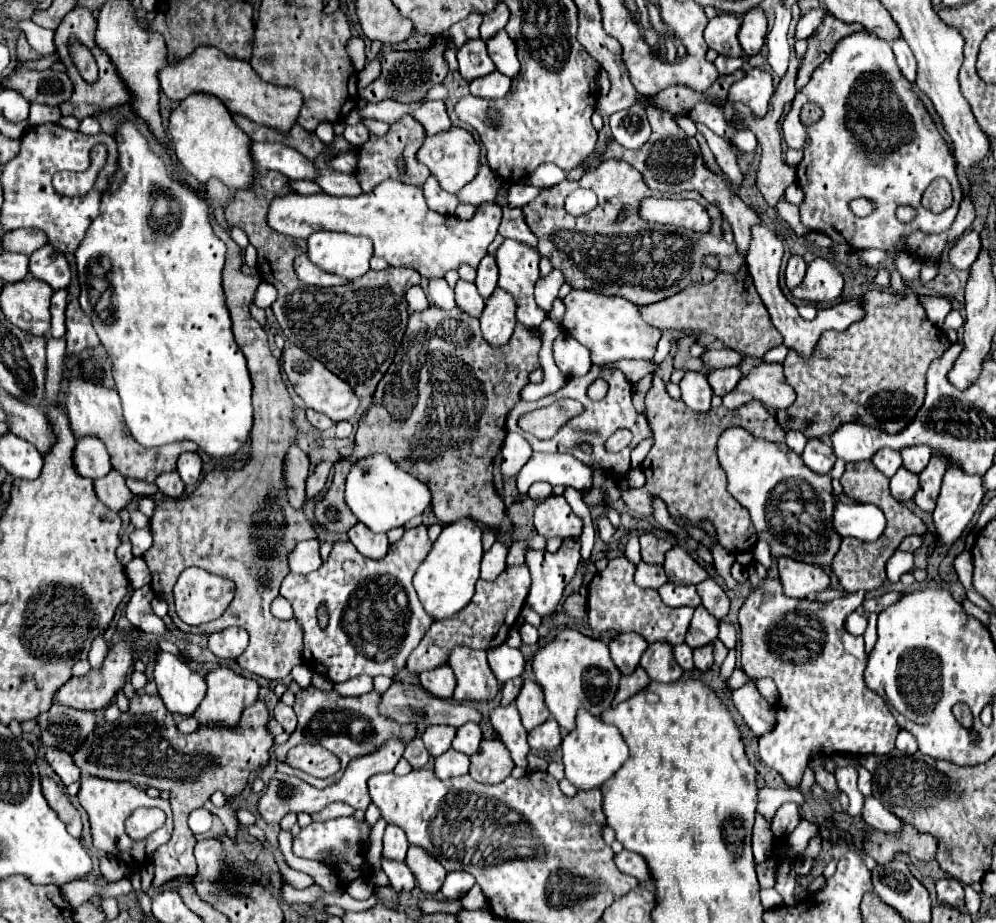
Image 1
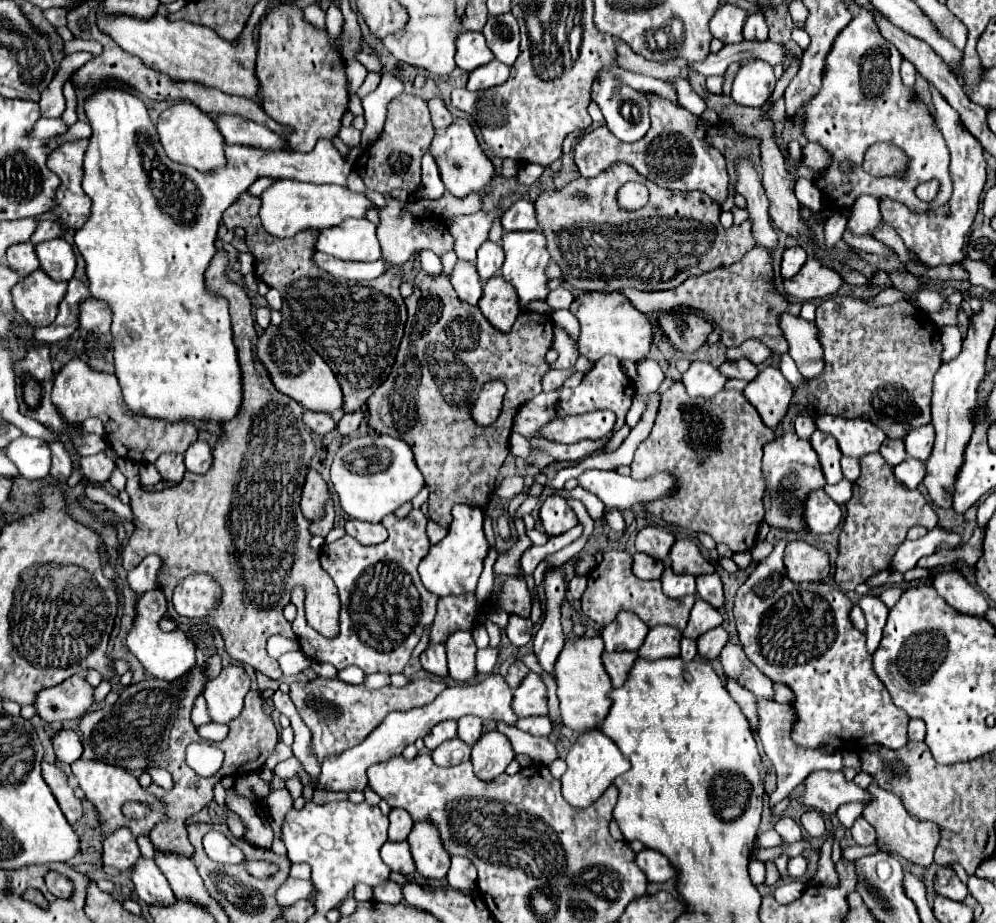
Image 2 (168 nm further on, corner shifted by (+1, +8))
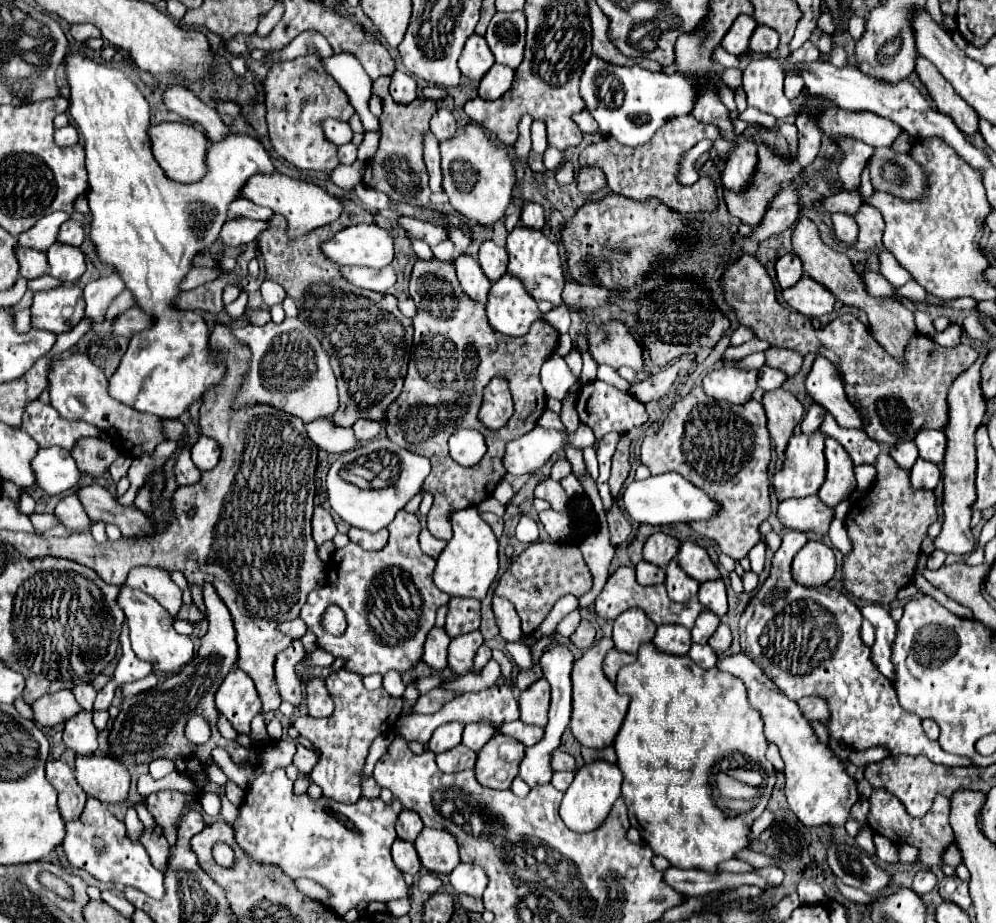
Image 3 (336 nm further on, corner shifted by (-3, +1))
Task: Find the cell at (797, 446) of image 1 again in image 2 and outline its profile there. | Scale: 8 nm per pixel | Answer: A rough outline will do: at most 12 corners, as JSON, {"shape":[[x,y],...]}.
{"shape":[[799,414],[795,432],[809,438],[815,432],[815,420],[811,414]]}

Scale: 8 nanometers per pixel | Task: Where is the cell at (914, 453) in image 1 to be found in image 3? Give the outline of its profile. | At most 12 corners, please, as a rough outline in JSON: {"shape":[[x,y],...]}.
{"shape":[[919,431],[921,459],[937,465],[945,455],[943,431]]}

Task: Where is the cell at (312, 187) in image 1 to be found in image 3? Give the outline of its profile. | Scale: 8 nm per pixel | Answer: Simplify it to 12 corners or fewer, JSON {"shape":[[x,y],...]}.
{"shape":[[239,197],[231,203],[229,219],[265,221],[267,207]]}

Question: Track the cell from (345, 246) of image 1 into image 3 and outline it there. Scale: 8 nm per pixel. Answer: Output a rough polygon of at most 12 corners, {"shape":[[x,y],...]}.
{"shape":[[353,225],[325,241],[337,265],[379,269],[393,261],[393,237]]}

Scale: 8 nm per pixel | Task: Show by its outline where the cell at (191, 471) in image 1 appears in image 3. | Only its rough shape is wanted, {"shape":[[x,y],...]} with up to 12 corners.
{"shape":[[199,437],[191,459],[199,471],[219,463],[219,443]]}

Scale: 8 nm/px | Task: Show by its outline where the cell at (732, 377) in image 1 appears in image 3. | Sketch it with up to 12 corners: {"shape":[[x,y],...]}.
{"shape":[[765,365],[757,383],[763,391],[779,389],[787,375]]}

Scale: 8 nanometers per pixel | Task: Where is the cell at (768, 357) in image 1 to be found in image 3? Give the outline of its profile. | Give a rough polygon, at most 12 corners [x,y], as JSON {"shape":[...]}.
{"shape":[[825,411],[821,431],[845,447],[855,465],[873,465],[881,445],[861,429],[841,427]]}

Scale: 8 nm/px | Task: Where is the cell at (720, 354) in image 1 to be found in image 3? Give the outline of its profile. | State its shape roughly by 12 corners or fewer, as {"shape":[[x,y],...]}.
{"shape":[[765,349],[765,365],[787,373],[799,371],[801,357],[795,351]]}

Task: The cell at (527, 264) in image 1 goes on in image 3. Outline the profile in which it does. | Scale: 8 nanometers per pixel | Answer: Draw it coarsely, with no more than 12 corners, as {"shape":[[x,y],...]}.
{"shape":[[515,227],[509,269],[535,301],[561,305],[559,249],[543,231]]}

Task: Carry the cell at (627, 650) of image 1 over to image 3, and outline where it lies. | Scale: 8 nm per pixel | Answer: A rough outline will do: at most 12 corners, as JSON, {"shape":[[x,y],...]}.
{"shape":[[633,607],[613,623],[615,649],[637,655],[657,627]]}

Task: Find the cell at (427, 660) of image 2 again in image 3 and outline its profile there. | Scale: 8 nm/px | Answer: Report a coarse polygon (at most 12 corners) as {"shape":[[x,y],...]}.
{"shape":[[433,627],[425,641],[423,661],[443,671],[449,637]]}

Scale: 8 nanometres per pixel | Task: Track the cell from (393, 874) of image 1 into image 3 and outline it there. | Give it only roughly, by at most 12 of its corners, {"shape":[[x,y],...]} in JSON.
{"shape":[[393,843],[393,863],[401,873],[421,869],[413,843]]}

